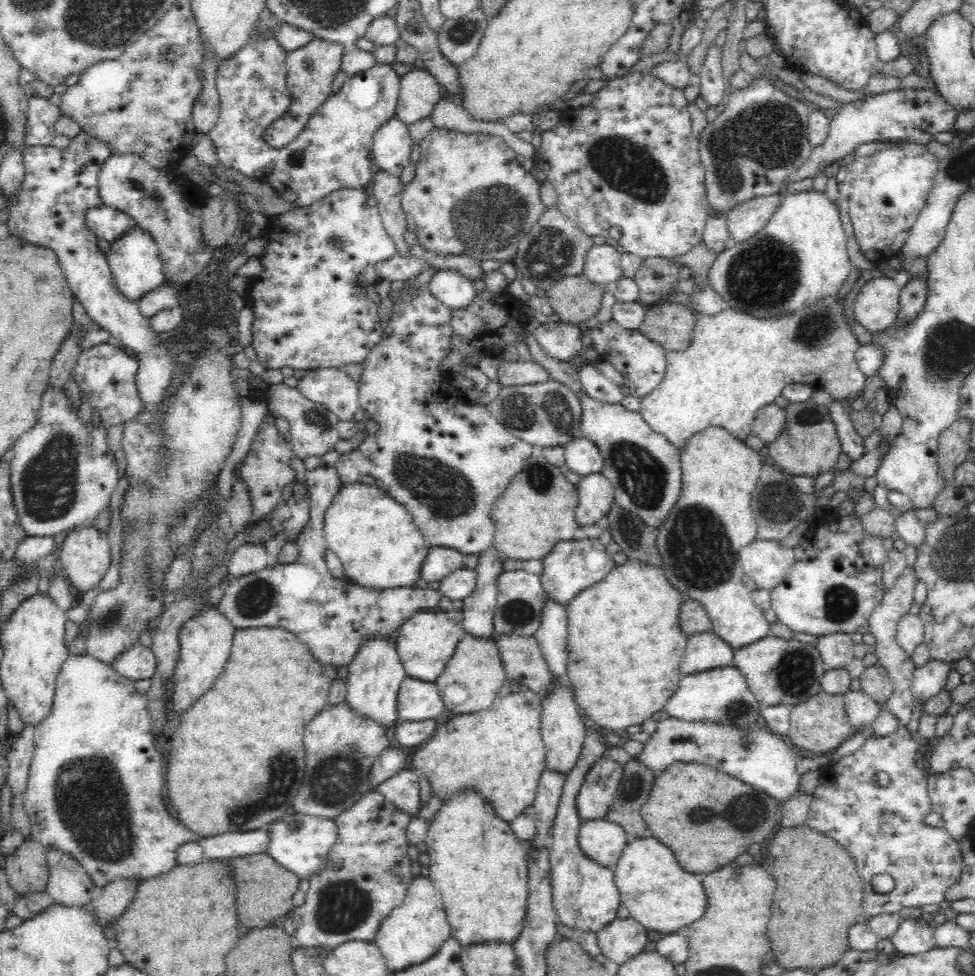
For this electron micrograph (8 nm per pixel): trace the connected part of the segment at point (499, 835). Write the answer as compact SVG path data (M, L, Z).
M464 791L449 798L429 822L425 840L430 855L430 876L434 888L441 894L443 906L451 928L451 938L461 947L474 944L510 944L522 934L527 914L529 891L526 849L506 822L494 811L494 807L476 791Z

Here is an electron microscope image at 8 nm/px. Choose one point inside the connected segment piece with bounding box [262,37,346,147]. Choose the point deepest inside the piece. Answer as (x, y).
(310, 70)

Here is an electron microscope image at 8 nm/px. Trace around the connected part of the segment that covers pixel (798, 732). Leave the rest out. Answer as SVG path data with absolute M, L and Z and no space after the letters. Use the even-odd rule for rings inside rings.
M820 690L800 704L788 705L788 710L790 711L790 724L786 735L796 749L804 748L815 754L818 752L831 754L855 732L849 723L842 693L828 694Z

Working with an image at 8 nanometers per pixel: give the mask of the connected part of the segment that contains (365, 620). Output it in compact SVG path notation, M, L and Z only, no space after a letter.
M323 462L306 475L310 491L309 522L293 540L299 550L298 560L286 564L277 562L250 574L229 577L223 596L214 607L236 630L261 627L286 629L294 633L322 665L350 665L360 644L364 644L372 632L392 636L392 632L398 630L416 610L437 610L441 594L429 587L366 588L346 576L334 578L324 561L327 544L323 523L324 512L334 494L340 490L342 480L333 465Z

